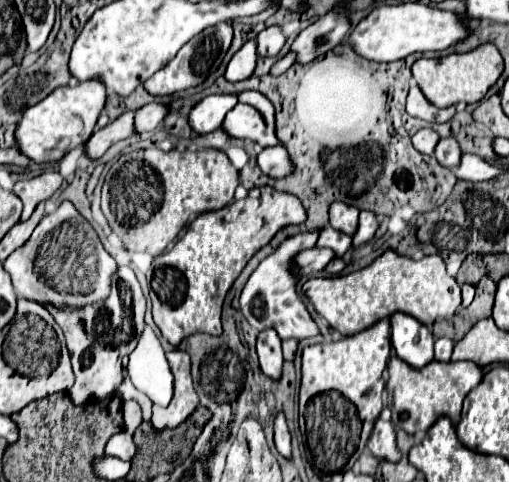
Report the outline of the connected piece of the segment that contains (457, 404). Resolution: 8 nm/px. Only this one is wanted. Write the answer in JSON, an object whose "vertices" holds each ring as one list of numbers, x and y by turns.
{"vertices":[[392,357,388,363,388,381,386,381,386,393,388,393,386,403,392,411,392,421,398,429,404,429,410,435,414,435,416,431,428,431,430,425,442,415,450,417,450,421,456,425,460,421,464,397,480,381,482,381,482,369,472,361,462,361,462,363,432,361,422,369,412,369,398,357]]}

